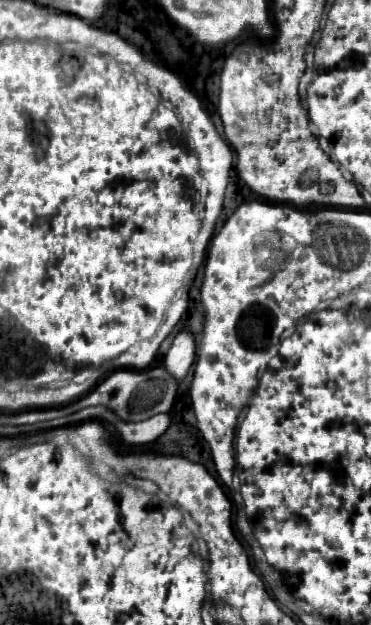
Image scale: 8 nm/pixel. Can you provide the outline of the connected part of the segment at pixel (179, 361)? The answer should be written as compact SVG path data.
M182 331L176 335L170 351L166 353L162 367L176 377L176 381L182 381L188 373L188 369L192 367L196 359L196 343L194 343L194 335L190 331Z

